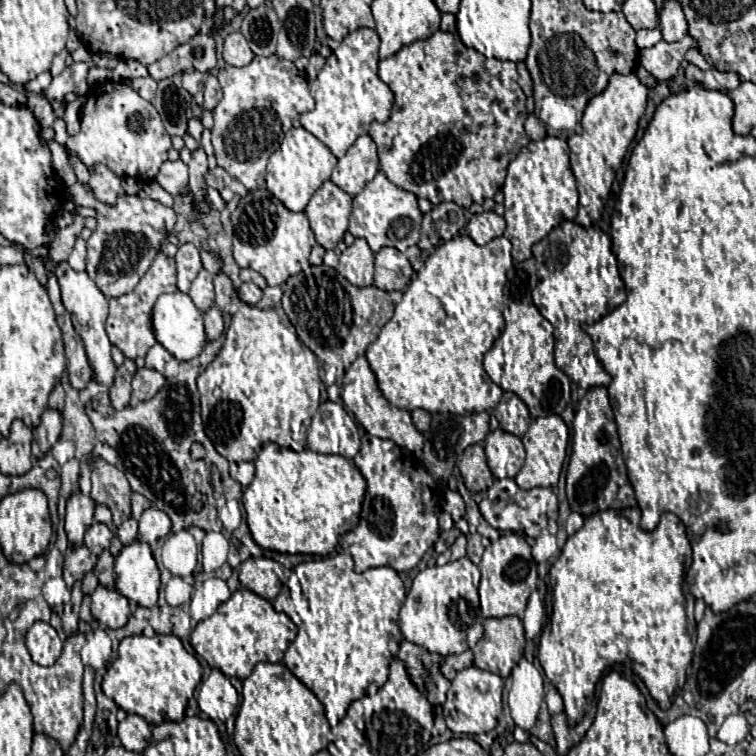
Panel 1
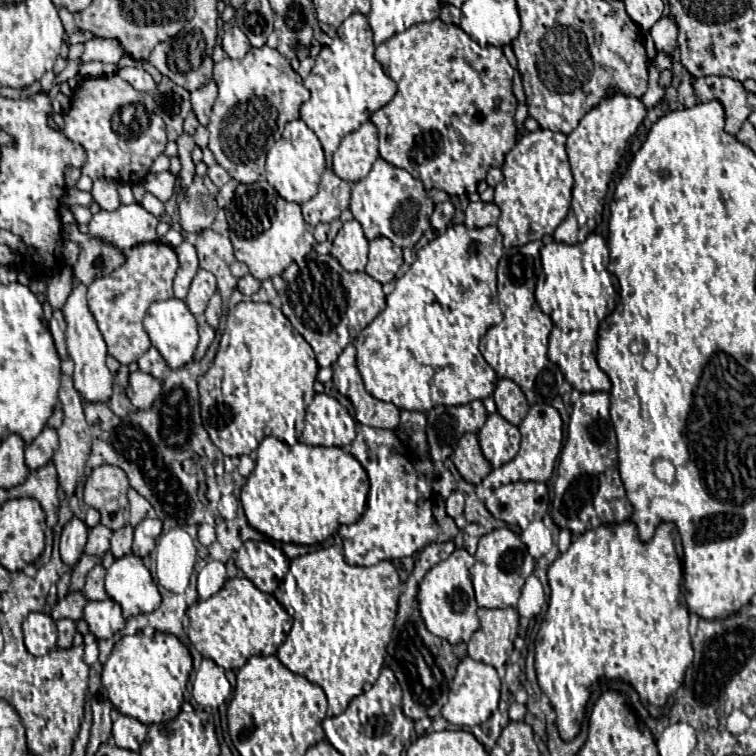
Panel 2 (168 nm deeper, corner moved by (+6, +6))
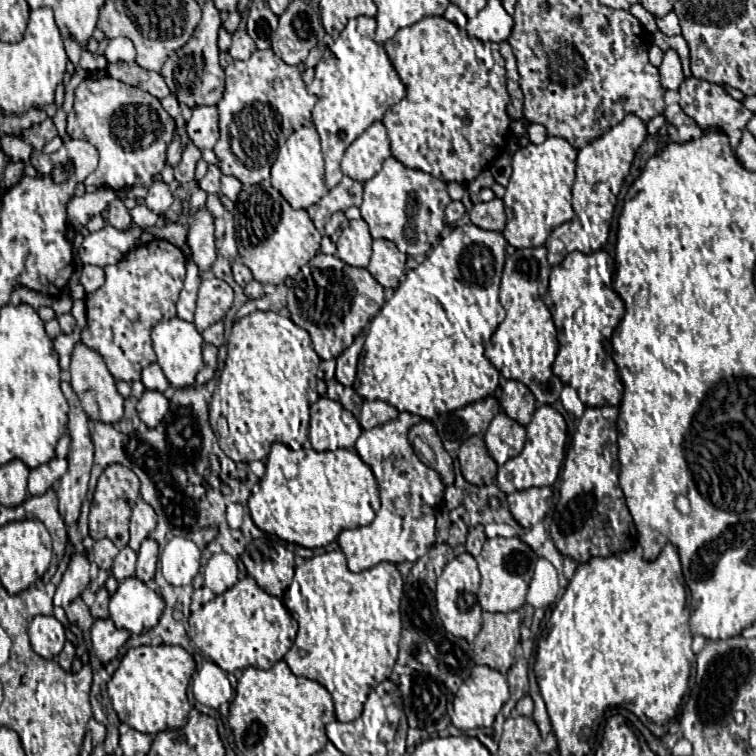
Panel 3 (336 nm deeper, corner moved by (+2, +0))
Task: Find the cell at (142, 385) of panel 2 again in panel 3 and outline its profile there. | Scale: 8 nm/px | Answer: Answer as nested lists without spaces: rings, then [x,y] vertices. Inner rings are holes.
[[[146,390],[144,396],[138,400],[136,410],[140,414],[140,420],[148,426],[154,428],[158,426],[158,422],[162,422],[162,418],[168,412],[168,400],[164,398],[164,394],[154,392],[154,390]]]

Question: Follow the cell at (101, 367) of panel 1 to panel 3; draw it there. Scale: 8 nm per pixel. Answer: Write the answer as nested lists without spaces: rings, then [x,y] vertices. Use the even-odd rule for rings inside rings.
[[[76,344],[74,354],[72,354],[72,364],[70,364],[70,374],[72,374],[72,388],[84,408],[84,412],[88,414],[90,420],[94,422],[106,422],[106,424],[116,424],[120,422],[122,414],[124,414],[124,398],[118,394],[116,390],[116,382],[112,378],[112,374],[108,372],[108,368],[104,366],[102,358],[90,350],[84,344]]]

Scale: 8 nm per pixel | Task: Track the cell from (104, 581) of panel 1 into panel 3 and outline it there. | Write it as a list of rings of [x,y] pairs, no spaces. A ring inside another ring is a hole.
[[[100,588],[100,590],[96,592],[94,604],[90,606],[90,614],[92,614],[94,620],[98,620],[98,618],[108,618],[108,602],[110,602],[110,596],[108,596],[106,588]]]

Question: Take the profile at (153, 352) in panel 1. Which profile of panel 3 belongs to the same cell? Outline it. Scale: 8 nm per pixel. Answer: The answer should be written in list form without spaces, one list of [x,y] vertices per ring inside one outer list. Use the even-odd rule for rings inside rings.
[[[150,364],[148,368],[142,370],[142,384],[148,390],[158,390],[158,392],[166,392],[170,386],[170,382],[166,380],[166,376],[158,364]]]

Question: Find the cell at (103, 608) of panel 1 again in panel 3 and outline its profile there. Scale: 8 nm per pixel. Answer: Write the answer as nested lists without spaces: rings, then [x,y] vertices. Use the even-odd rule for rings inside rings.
[[[110,618],[92,624],[92,650],[102,664],[112,662],[128,638],[130,632],[118,630]]]

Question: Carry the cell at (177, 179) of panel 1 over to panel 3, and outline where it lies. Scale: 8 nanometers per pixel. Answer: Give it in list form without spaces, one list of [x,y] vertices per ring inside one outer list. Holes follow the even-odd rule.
[[[154,182],[148,188],[148,196],[146,196],[146,206],[154,212],[154,214],[164,214],[172,204],[172,194],[168,190],[168,186],[164,182]]]

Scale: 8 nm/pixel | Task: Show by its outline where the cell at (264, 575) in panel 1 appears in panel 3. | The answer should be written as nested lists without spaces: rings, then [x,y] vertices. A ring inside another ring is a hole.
[[[266,536],[252,540],[246,546],[242,562],[264,592],[282,598],[294,578],[294,558],[284,542],[274,536]]]

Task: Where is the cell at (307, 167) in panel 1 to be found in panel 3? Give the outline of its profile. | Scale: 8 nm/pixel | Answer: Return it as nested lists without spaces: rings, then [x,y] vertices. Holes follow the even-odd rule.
[[[304,126],[296,130],[286,144],[280,148],[278,158],[272,164],[272,186],[288,200],[292,208],[310,208],[328,190],[324,186],[324,158],[320,150],[320,138],[314,126]]]

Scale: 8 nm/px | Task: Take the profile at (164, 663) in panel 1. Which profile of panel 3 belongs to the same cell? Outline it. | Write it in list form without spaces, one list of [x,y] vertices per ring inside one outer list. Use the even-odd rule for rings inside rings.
[[[162,644],[130,648],[108,682],[108,696],[120,722],[146,734],[182,728],[189,717],[190,704],[186,690],[194,670],[194,658],[180,646]]]

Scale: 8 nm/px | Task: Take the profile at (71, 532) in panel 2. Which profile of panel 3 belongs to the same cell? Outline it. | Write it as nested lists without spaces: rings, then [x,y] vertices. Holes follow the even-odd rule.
[[[86,554],[72,556],[68,570],[62,576],[60,586],[56,588],[56,596],[54,596],[56,606],[66,608],[72,600],[76,600],[88,588],[88,582],[90,582],[88,568],[90,568],[90,562],[88,562]]]

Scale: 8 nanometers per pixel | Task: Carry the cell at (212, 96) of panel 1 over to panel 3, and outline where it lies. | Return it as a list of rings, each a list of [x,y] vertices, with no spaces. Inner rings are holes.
[[[200,106],[192,110],[192,118],[188,120],[188,136],[196,148],[208,150],[218,140],[218,108],[216,106]]]

